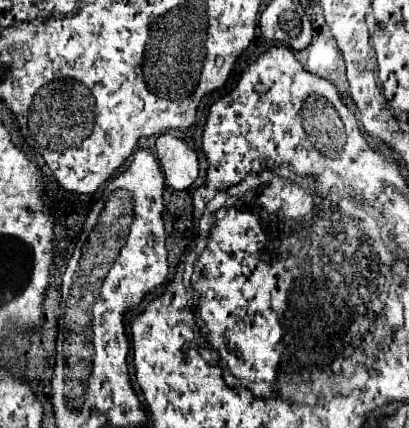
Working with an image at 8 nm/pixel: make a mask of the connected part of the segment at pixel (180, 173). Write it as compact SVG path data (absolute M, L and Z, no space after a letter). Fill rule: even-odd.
M168 133L160 135L156 141L156 157L170 187L182 191L196 181L198 157L182 139Z

